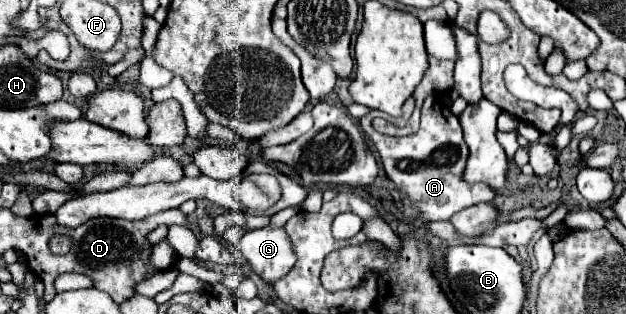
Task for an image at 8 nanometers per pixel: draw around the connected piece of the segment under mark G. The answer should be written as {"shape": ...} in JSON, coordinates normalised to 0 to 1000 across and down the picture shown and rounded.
{"shape":[[[454,723],[390,742],[383,761],[383,806],[422,895],[450,889],[463,850],[470,850],[470,799]]]}

